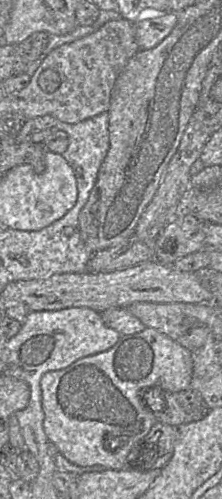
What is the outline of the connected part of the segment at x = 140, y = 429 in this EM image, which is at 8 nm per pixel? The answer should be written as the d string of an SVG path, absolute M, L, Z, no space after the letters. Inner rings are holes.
M146 327L143 331L121 336L119 341L109 350L97 353L95 355L87 356L79 359L67 368L49 371L42 375L40 380L41 394L42 394L42 408L44 412L44 432L48 440L53 443L60 454L62 454L70 462L79 466L93 466L100 465L105 469L111 470L122 470L128 467L128 456L133 447L140 447L144 442L144 438L150 432L151 428L157 423L153 412L147 407L151 408L151 403L146 400L146 404L142 399L142 394L145 391L153 390L152 392L146 392L144 398L152 395L153 398L164 398L161 392L179 392L190 388L192 379L193 362L191 352L172 340L165 334L153 329Z

